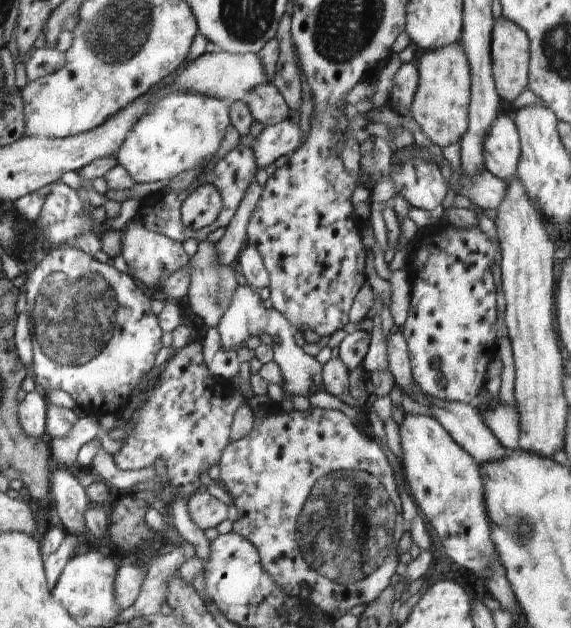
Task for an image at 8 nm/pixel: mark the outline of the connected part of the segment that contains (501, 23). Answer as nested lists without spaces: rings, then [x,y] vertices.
[[[500,16],[494,22],[490,51],[492,52],[492,73],[499,98],[514,102],[528,86],[531,62],[530,40],[520,26]]]

